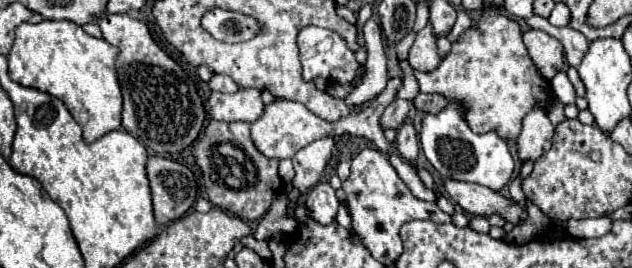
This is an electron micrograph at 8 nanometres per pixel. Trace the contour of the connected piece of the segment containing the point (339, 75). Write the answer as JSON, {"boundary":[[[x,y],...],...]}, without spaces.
{"boundary":[[[304,26],[298,32],[298,48],[300,48],[300,62],[302,62],[302,78],[306,82],[324,78],[328,82],[338,82],[338,84],[350,84],[350,82],[360,84],[366,72],[366,68],[358,64],[354,52],[346,46],[346,40],[334,30],[326,30],[318,26]]]}

